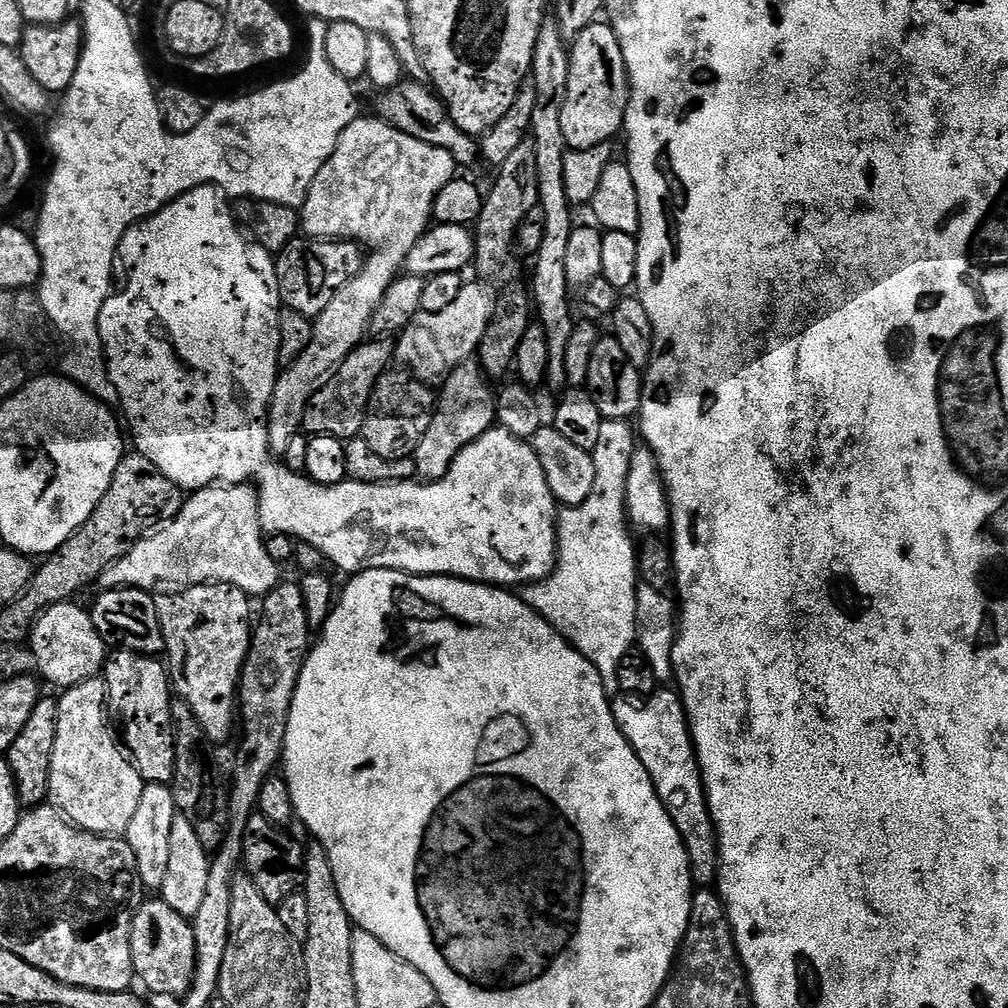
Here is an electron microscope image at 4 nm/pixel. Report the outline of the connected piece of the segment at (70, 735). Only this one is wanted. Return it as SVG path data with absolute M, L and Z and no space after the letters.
M97 678L75 684L61 696L64 697L59 697L58 700L58 730L50 758L48 800L76 827L86 832L99 832L101 836L119 837L127 833L130 818L134 818L138 811L138 801L142 798L145 783L131 759L122 751L114 732L112 737L112 732L108 729L109 713L106 711L108 690L104 687L103 679Z

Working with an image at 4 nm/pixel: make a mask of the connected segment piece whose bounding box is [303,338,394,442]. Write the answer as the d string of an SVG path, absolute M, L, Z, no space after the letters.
M368 338L338 366L338 370L310 398L304 415L303 431L309 437L333 436L342 441L357 439L374 386L389 371L394 360L394 344L388 338Z

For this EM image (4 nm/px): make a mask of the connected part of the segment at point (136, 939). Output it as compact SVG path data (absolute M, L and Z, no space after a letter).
M162 898L145 899L132 916L130 954L135 979L156 996L179 998L188 992L196 965L195 939L191 921Z

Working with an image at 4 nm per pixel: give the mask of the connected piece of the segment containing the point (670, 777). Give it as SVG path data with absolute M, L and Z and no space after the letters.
M663 690L653 692L641 703L644 704L641 708L635 708L632 705L635 703L629 702L627 699L616 699L611 701L616 724L630 742L634 754L638 754L642 766L646 766L646 770L654 782L654 790L658 794L662 806L666 806L666 814L670 814L670 818L686 846L693 885L715 885L720 865L720 847L716 844L716 827L708 809L708 796L704 793L704 777L700 775L700 764L696 761L696 748L692 745L692 733L688 726L688 715L684 713L684 701L675 691L663 692Z

